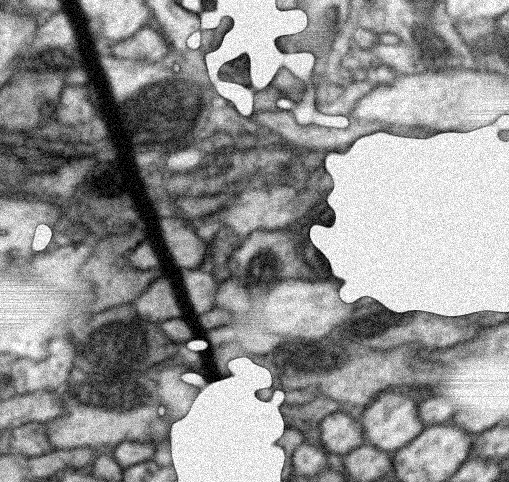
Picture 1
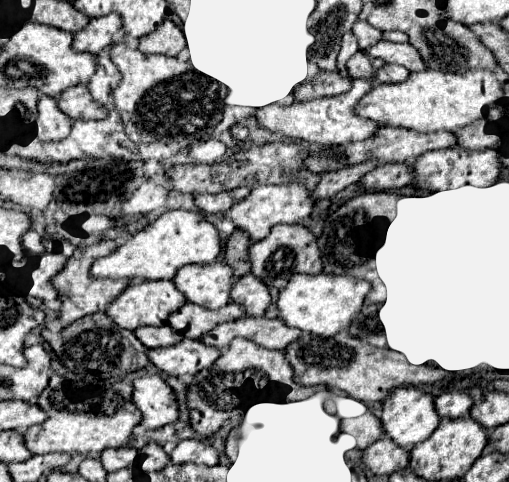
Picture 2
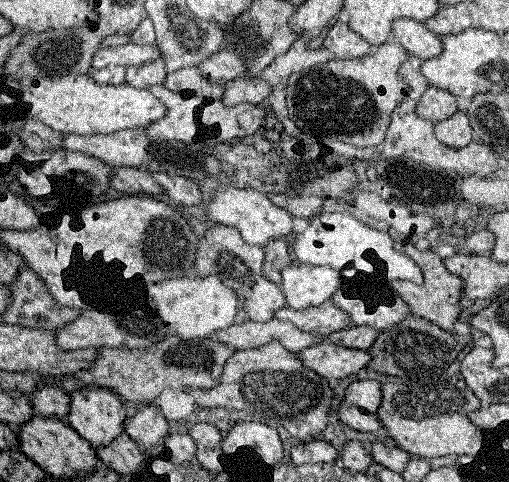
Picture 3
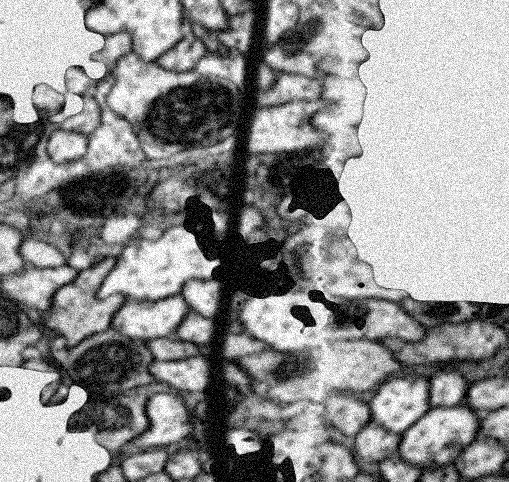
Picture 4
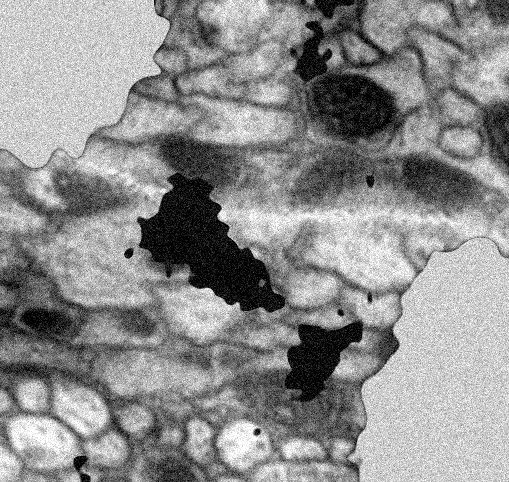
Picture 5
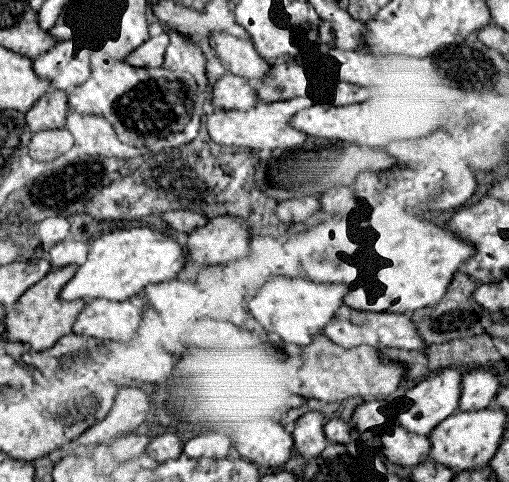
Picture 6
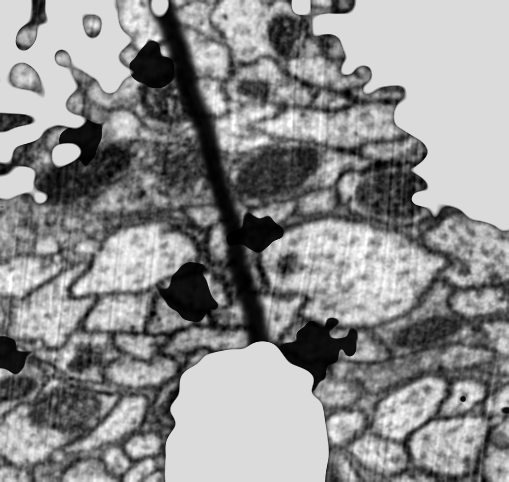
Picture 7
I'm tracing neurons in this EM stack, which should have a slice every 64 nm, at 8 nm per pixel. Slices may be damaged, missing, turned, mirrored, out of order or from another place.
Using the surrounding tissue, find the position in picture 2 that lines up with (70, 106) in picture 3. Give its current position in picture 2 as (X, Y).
(438, 106)

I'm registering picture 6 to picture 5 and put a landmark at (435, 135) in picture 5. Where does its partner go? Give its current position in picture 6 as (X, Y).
(76, 137)

